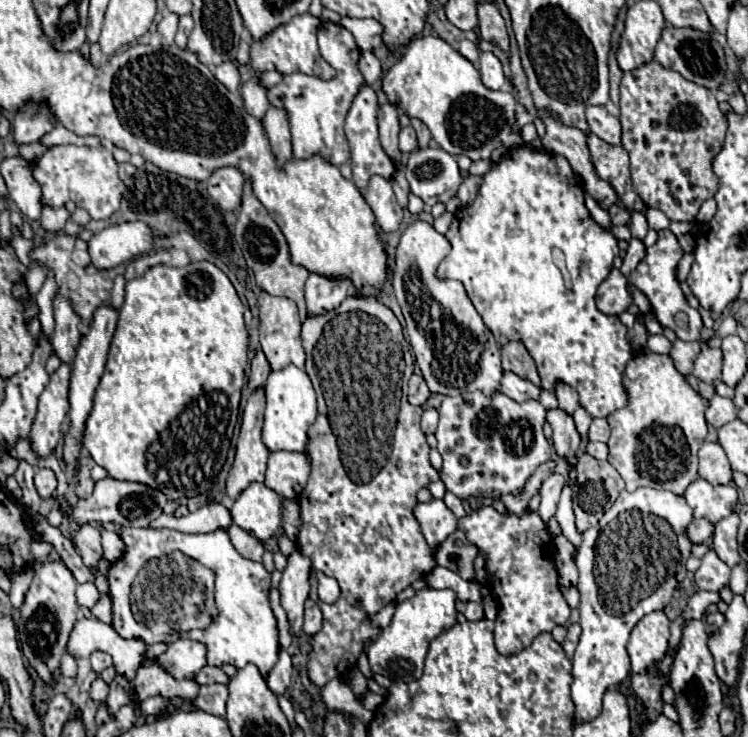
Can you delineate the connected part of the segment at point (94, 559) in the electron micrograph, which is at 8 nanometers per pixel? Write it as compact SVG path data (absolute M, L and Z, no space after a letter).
M87 524L87 526L79 528L79 530L73 534L73 542L75 542L75 546L77 546L79 556L83 558L83 562L85 562L87 566L97 566L97 562L99 562L101 556L103 556L99 530Z

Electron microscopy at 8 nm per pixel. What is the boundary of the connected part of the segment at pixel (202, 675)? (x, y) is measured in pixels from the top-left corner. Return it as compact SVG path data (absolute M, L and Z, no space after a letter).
M205 666L205 668L199 672L199 678L195 678L195 682L199 682L199 684L213 684L213 682L227 684L227 682L229 682L229 676L227 676L221 668Z

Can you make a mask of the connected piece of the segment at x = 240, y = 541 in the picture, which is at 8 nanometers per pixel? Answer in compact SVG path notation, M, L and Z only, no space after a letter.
M231 524L227 528L229 536L231 536L231 542L233 546L239 550L239 554L243 554L245 558L249 560L255 560L255 562L261 562L261 556L265 552L261 540L257 540L255 536L251 536L249 532L245 532L243 528L239 528L237 524Z

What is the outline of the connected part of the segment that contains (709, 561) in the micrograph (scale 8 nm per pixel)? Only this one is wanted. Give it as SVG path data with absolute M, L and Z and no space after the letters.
M709 550L701 558L701 566L695 572L695 582L697 582L699 590L719 592L721 588L725 588L729 584L729 576L731 576L731 568L725 562L721 562L713 550Z

